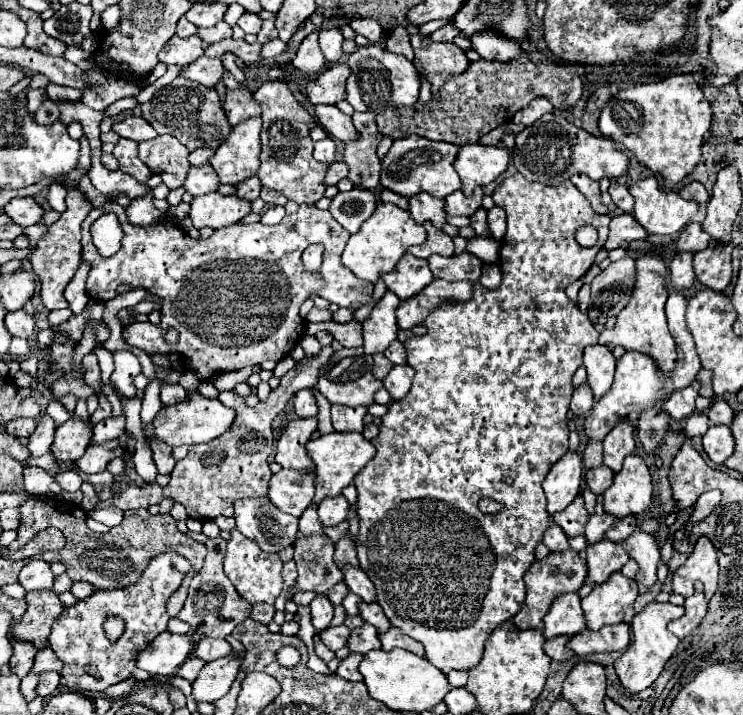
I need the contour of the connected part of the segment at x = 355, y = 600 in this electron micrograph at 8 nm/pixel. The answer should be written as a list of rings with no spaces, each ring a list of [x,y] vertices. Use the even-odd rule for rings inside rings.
[[[350,592],[343,600],[342,605],[346,612],[350,616],[359,615],[358,604],[362,602],[362,599]]]

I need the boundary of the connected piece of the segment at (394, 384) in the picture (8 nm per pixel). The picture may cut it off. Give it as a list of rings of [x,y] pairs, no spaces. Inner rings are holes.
[[[394,366],[392,372],[384,378],[384,388],[390,392],[392,400],[400,400],[408,394],[410,390],[410,384],[412,384],[412,378],[414,378],[414,370],[412,366]]]

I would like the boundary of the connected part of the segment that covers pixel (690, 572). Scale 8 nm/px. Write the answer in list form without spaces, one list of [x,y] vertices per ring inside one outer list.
[[[700,538],[686,564],[674,574],[672,590],[688,598],[694,594],[694,582],[702,582],[706,600],[710,600],[718,592],[718,578],[720,566],[716,558],[716,548],[708,538]]]

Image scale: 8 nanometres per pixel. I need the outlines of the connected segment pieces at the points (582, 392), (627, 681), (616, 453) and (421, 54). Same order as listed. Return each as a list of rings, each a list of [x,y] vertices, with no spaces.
[[[582,384],[574,390],[572,394],[572,402],[570,402],[570,410],[576,414],[576,416],[582,416],[586,412],[590,412],[594,404],[594,396],[592,396],[592,390],[588,384]]]
[[[652,602],[648,604],[640,614],[632,618],[632,646],[614,662],[616,674],[620,678],[620,684],[630,692],[642,692],[646,690],[664,670],[664,664],[670,660],[670,656],[678,648],[678,638],[668,632],[668,622],[684,616],[684,606],[674,606],[670,602],[660,604]]]
[[[618,422],[604,438],[604,464],[618,472],[628,454],[634,452],[634,428],[628,422]]]
[[[414,32],[410,36],[410,42],[416,52],[414,66],[430,82],[432,98],[438,100],[442,86],[450,78],[454,78],[462,70],[466,70],[470,60],[466,58],[466,52],[462,48],[458,48],[454,42],[436,44],[436,42],[430,42],[428,36],[422,38],[418,32]]]

